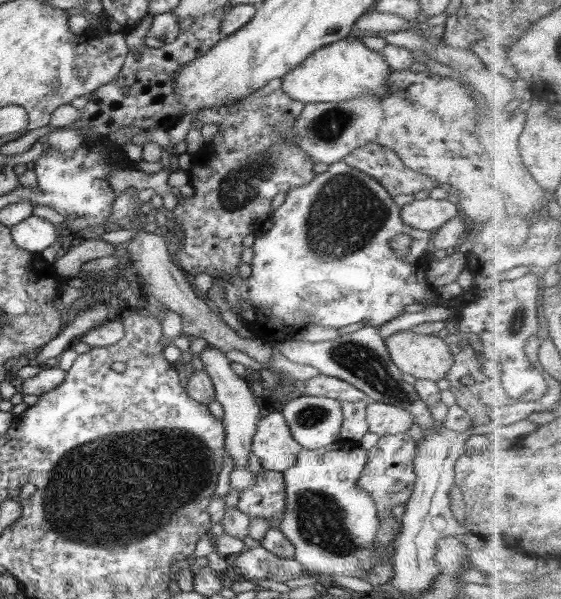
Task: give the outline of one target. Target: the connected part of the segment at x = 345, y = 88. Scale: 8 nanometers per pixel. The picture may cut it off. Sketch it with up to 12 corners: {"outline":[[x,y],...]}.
{"outline":[[355,34],[282,77],[305,105],[383,98],[391,68]]}

